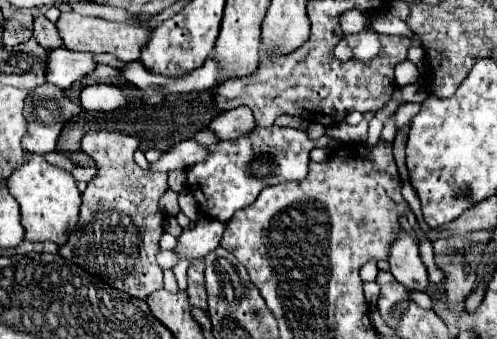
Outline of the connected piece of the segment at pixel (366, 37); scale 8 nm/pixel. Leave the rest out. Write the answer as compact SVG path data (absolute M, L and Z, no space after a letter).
M364 28L358 34L348 34L348 36L344 36L344 40L348 42L348 46L352 50L352 58L360 60L360 62L370 62L382 50L380 34L372 28Z

